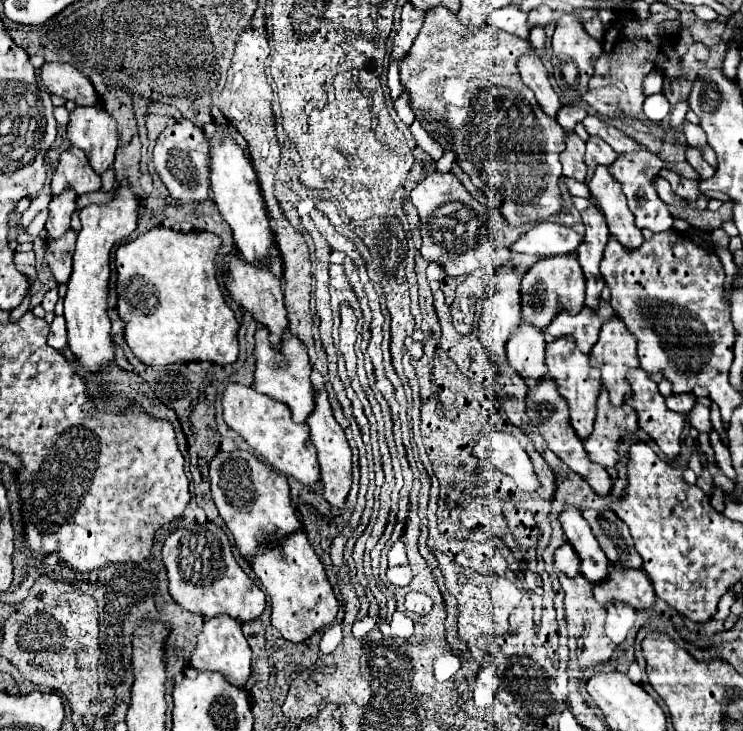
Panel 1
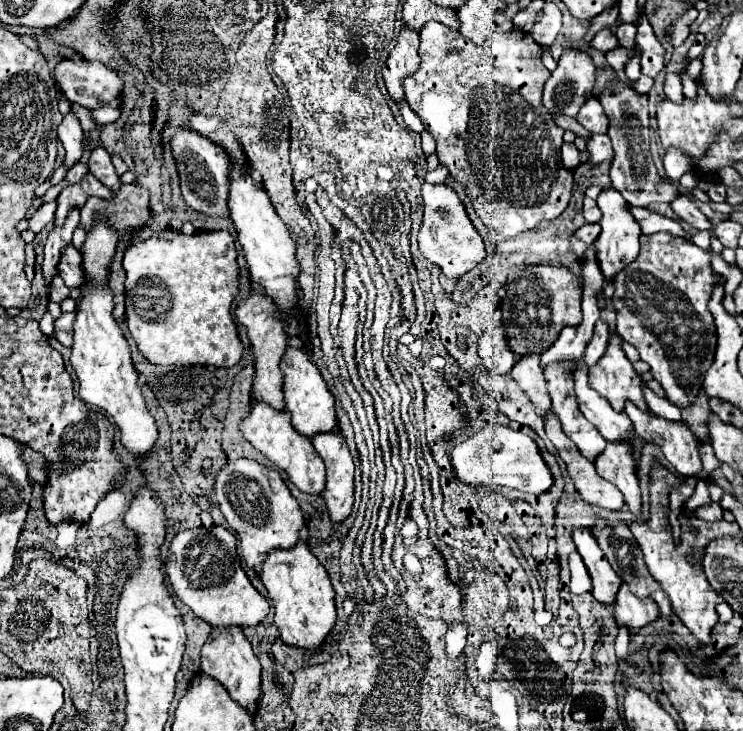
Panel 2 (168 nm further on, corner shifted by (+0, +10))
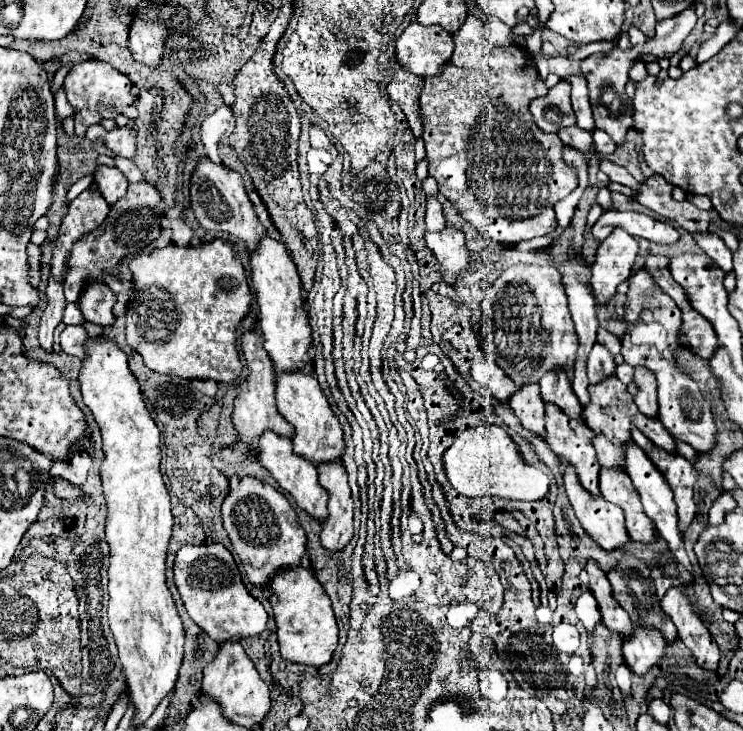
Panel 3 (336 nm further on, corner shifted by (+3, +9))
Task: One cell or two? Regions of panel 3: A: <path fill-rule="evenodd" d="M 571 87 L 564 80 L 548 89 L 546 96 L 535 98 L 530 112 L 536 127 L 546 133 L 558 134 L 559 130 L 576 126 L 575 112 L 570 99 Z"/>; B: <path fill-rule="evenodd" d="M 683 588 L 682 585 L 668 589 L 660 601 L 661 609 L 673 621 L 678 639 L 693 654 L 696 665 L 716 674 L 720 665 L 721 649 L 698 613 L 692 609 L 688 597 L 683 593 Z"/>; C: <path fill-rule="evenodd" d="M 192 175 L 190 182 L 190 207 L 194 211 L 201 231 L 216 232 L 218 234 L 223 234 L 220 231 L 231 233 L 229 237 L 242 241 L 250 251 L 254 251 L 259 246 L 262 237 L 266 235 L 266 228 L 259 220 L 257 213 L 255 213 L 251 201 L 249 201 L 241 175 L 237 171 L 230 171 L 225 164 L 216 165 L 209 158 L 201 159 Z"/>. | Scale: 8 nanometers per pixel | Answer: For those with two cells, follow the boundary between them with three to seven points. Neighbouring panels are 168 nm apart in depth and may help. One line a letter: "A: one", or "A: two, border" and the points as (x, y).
A: one
B: one
C: one

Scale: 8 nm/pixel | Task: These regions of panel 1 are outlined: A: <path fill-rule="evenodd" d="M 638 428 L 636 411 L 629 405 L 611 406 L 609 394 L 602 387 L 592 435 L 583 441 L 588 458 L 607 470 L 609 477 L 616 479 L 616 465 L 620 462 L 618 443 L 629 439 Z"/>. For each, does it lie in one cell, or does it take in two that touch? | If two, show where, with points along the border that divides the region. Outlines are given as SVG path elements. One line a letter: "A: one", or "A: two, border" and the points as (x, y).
A: one

